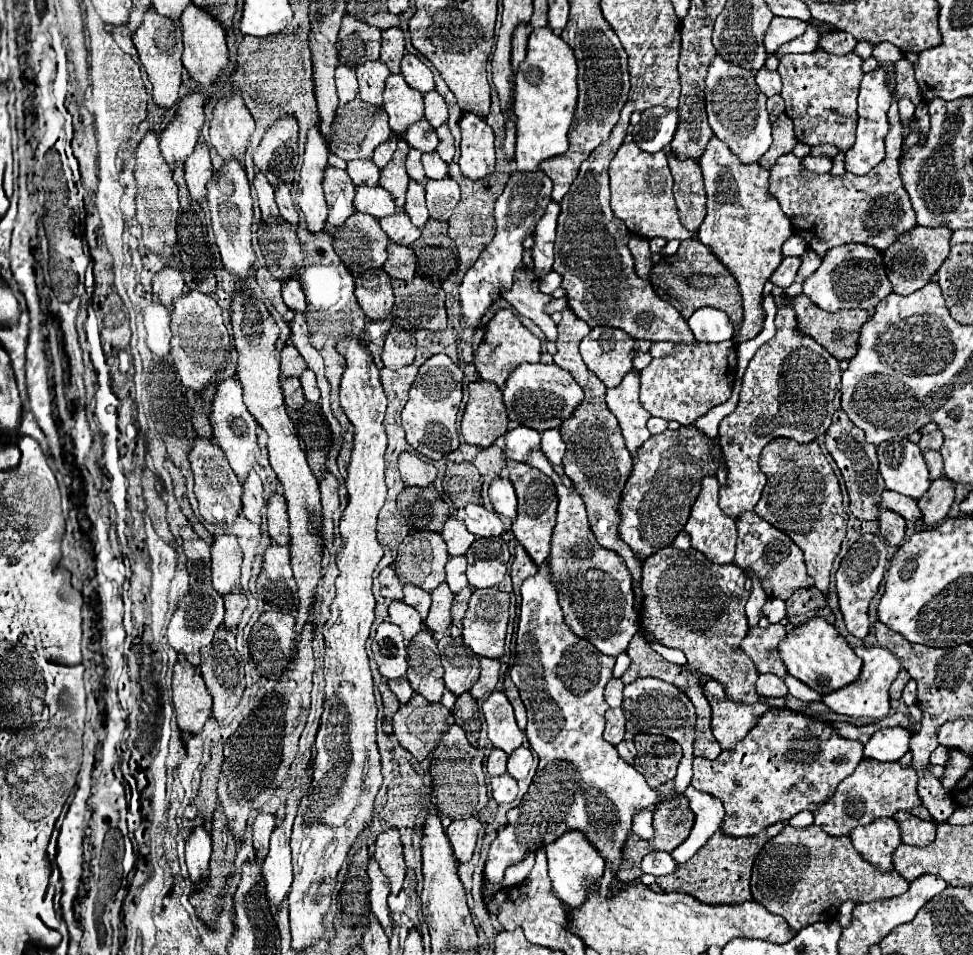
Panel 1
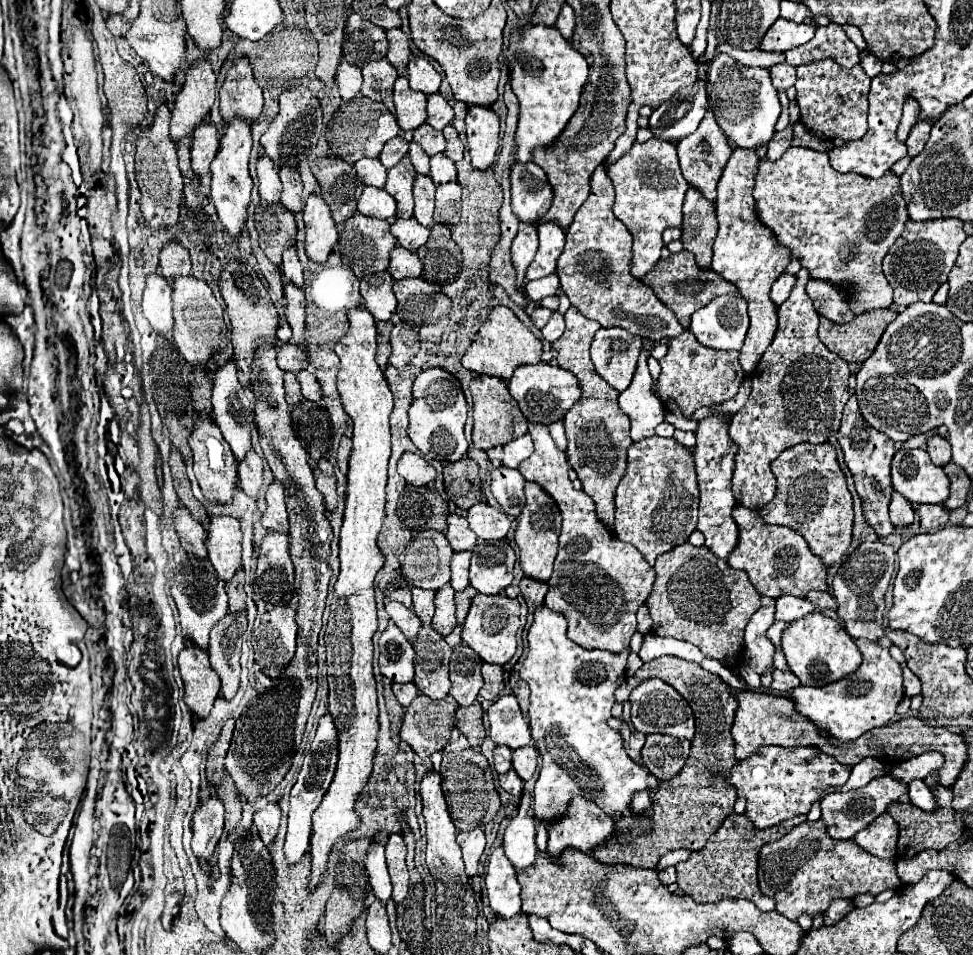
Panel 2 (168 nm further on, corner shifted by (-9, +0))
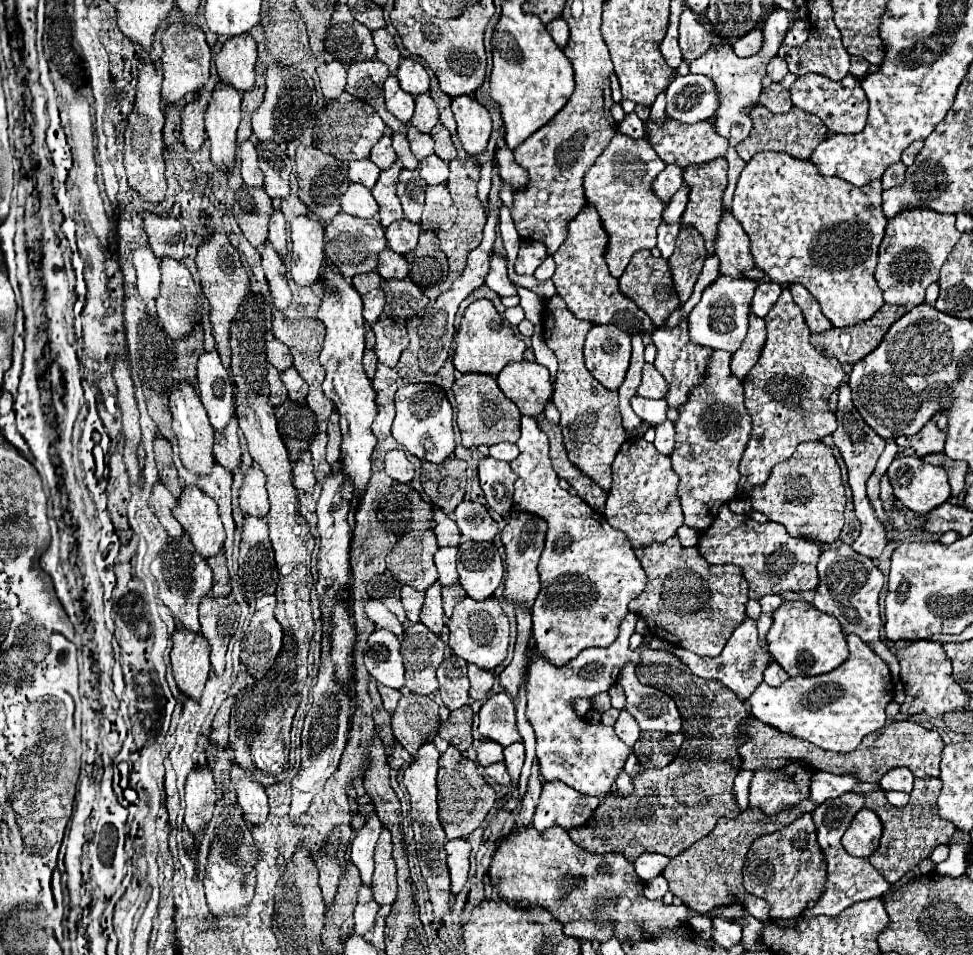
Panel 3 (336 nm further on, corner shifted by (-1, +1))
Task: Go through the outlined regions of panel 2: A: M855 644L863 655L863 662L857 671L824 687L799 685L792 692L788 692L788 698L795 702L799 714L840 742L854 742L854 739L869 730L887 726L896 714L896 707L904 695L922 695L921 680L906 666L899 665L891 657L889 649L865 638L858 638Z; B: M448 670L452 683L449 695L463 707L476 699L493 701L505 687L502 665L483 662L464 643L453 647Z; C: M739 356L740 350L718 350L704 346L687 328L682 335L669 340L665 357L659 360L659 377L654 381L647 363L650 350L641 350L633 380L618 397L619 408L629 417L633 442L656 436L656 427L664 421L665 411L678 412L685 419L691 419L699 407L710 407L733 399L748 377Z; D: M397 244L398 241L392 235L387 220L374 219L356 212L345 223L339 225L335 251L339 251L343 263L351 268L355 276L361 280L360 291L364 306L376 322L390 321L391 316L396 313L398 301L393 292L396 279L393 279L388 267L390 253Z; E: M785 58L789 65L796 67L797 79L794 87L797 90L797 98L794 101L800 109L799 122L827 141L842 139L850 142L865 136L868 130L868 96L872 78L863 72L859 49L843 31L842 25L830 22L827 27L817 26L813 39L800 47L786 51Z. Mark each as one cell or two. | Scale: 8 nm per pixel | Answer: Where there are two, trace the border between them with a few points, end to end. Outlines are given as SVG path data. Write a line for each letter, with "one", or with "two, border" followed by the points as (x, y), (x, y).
A: two, border (902, 667), (901, 675), (904, 694)
B: two, border (483, 662), (479, 668), (483, 679), (483, 684), (478, 690), (479, 698)
C: two, border (655, 381), (652, 391), (661, 401), (665, 410)
D: two, border (387, 270), (368, 274), (360, 279)
E: two, border (859, 63), (850, 67), (843, 66), (827, 57), (800, 63), (796, 67)

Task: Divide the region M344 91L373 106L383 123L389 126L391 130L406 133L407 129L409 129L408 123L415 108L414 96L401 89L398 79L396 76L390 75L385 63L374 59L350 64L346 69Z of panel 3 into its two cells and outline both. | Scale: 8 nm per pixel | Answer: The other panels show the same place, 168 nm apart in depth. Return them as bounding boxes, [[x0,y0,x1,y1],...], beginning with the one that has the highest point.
[[344,60,409,133],[384,75,414,124]]

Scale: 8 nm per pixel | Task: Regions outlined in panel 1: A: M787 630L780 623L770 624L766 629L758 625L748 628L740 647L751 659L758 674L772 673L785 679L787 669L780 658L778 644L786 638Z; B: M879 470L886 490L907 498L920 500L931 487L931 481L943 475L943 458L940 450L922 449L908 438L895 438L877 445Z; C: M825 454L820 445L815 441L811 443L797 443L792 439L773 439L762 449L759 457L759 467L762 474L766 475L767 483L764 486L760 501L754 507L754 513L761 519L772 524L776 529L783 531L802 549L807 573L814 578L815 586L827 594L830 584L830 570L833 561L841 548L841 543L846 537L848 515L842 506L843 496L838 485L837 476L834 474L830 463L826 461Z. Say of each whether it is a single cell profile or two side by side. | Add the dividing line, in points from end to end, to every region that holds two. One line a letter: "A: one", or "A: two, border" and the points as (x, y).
A: one
B: two, border (922, 450), (923, 460), (931, 480)
C: one

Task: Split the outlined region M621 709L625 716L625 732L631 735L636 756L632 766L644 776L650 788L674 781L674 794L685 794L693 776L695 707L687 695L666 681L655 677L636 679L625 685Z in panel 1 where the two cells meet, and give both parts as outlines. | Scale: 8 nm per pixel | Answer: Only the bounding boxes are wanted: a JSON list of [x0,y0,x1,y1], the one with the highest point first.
[[621,677,696,794],[632,734,683,788]]

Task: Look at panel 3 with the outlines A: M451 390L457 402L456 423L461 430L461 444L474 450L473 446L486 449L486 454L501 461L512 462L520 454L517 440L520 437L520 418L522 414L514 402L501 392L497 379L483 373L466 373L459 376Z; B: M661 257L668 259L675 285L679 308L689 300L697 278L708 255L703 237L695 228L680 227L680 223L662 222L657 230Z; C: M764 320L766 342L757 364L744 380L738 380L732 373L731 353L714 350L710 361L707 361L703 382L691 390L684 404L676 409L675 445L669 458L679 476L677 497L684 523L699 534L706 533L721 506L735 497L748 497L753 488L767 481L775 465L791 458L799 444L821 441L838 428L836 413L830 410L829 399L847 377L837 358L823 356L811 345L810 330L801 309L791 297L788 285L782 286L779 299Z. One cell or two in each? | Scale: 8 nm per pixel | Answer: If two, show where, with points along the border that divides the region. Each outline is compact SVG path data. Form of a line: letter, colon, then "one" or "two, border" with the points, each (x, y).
A: two, border (515, 443), (501, 441), (499, 443), (492, 443), (485, 448)
B: two, border (680, 227), (672, 254), (667, 258)
C: two, border (742, 381), (744, 406), (751, 419), (751, 428), (737, 467), (739, 480), (736, 496)

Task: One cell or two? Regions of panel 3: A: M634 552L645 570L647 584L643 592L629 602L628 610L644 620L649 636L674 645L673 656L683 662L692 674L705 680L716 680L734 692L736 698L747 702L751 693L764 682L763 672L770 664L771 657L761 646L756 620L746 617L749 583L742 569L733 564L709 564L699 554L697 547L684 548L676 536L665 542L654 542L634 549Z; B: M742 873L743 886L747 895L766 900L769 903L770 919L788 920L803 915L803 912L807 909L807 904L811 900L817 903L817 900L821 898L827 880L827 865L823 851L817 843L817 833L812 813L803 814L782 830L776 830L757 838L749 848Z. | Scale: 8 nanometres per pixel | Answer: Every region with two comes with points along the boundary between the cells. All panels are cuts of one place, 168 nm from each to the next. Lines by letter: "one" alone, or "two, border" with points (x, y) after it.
A: two, border (746, 617), (732, 631), (722, 650), (714, 657), (701, 656), (683, 647), (674, 647)
B: one

